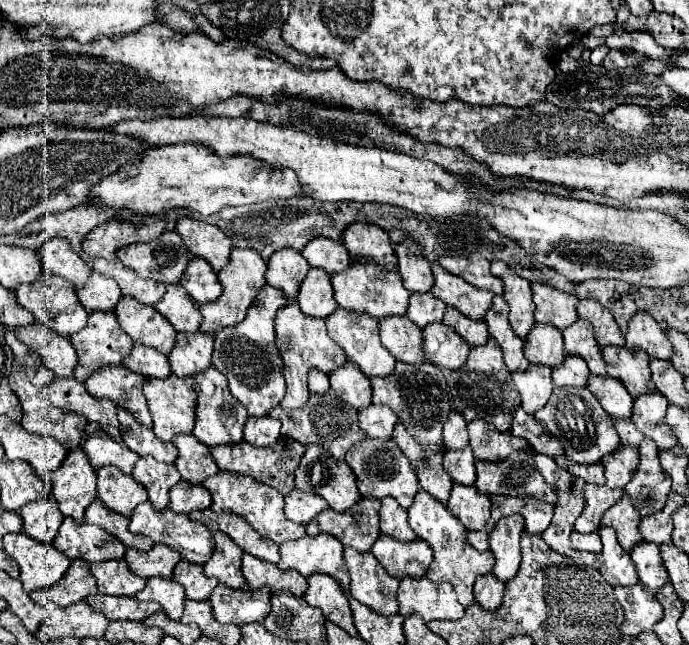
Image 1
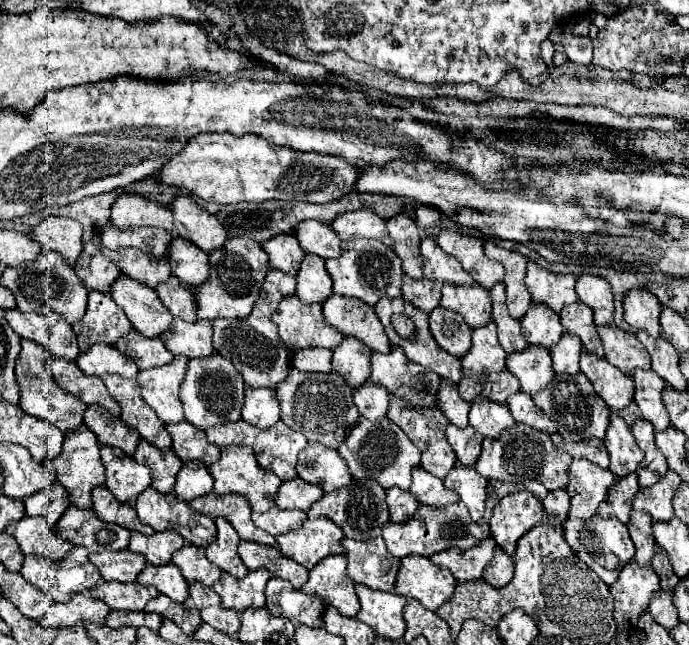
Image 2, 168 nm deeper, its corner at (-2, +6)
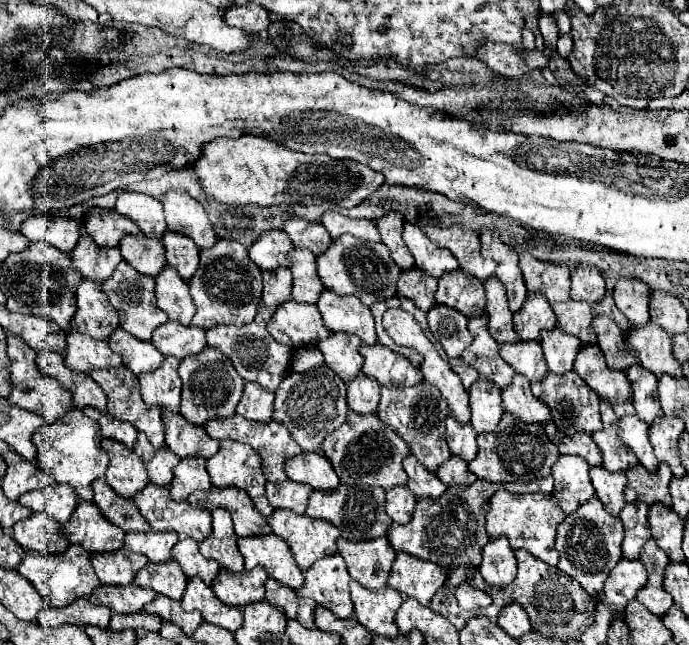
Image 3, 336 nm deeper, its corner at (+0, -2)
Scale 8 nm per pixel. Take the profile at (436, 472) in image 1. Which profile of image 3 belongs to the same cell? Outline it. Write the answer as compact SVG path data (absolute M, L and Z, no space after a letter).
M427 381L415 387L383 387L377 413L381 421L387 423L409 445L411 453L423 467L427 467L427 471L435 473L441 463L449 461L451 453L445 443L445 419L449 417L449 407L437 387L429 385Z

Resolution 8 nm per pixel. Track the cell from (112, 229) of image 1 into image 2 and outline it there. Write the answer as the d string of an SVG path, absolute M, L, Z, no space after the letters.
M123 193L111 207L111 223L117 227L161 227L171 233L173 217L167 203L151 201L137 193Z

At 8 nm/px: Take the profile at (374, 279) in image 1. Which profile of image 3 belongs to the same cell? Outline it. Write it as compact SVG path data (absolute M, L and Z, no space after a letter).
M341 235L339 239L333 239L331 247L323 255L319 255L317 273L329 291L335 291L337 295L353 293L365 307L371 307L373 303L391 299L397 293L397 279L401 269L393 263L389 249L383 243L369 243L353 235Z

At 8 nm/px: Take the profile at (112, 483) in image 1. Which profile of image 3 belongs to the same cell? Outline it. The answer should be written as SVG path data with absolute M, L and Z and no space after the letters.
M103 439L101 445L109 455L109 467L105 479L111 485L111 489L125 499L131 499L139 491L143 491L149 479L147 479L145 465L137 457L137 453L113 439Z

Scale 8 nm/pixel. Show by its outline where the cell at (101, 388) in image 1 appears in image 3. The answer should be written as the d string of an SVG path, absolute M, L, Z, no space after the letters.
M67 331L67 355L65 365L71 371L87 373L95 369L115 369L121 367L121 357L109 349L107 341L95 341L89 335L81 335L77 331Z

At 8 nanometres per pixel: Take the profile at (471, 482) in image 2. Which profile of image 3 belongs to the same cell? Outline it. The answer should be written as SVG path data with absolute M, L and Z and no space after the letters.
M451 457L447 463L443 463L439 469L437 469L437 477L447 485L471 485L477 481L477 477L467 469L467 463L459 457Z

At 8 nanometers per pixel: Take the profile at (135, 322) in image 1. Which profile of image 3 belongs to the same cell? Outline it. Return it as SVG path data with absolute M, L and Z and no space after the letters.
M121 261L117 265L115 273L101 287L103 287L103 293L109 297L111 305L117 309L117 313L121 317L121 329L129 331L137 339L151 341L153 331L167 321L165 311L161 311L155 303L155 293L153 293L155 291L155 279L133 271L133 267L129 267L125 261Z

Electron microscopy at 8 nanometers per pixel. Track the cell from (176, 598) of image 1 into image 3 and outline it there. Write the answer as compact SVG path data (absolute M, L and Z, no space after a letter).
M177 561L169 563L147 563L137 575L135 575L135 585L139 587L151 587L155 593L165 595L169 599L181 601L185 587L187 587L187 577L177 565Z

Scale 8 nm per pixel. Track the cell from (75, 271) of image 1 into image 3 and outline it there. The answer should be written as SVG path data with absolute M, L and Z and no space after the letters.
M35 215L23 221L21 233L31 241L47 241L63 253L71 253L77 245L81 231L79 223L67 217L53 217L53 215Z

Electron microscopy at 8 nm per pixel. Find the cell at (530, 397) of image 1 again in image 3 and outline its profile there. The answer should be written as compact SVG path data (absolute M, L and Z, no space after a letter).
M519 341L513 345L501 345L499 347L501 357L513 367L515 373L525 375L531 383L537 383L545 379L547 365L543 359L541 345L537 341Z

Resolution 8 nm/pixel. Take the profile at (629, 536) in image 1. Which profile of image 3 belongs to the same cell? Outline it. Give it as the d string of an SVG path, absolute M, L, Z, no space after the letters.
M591 467L589 471L593 487L595 487L595 497L603 503L603 507L609 511L609 515L617 517L619 511L625 507L625 475L623 473L609 473L603 467Z

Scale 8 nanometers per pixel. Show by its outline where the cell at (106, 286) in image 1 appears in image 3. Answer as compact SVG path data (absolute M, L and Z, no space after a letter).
M87 233L79 239L77 247L71 253L71 265L75 271L83 275L83 279L93 279L95 283L103 283L113 275L115 267L121 263L121 253L117 247L103 249L89 239Z

